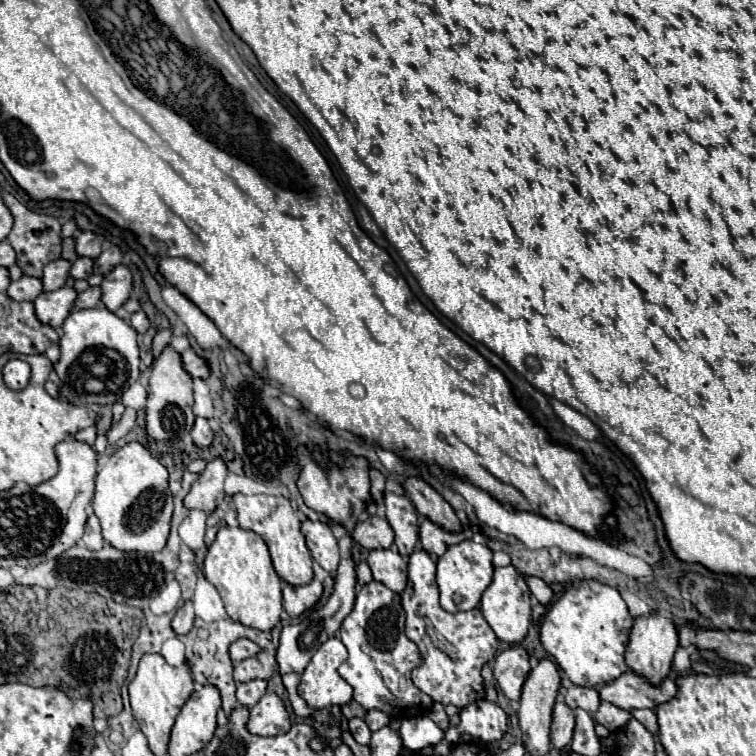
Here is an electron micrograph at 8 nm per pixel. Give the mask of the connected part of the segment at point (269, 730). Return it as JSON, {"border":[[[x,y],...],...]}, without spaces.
{"border":[[[268,691],[254,707],[250,707],[248,729],[254,735],[282,735],[290,727],[290,715],[276,693]]]}

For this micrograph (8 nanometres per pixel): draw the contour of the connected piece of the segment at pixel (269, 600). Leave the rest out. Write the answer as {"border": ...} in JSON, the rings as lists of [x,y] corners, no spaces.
{"border":[[[228,525],[220,527],[204,559],[204,577],[218,589],[226,613],[234,621],[260,631],[270,631],[280,623],[282,579],[272,567],[272,559],[268,555],[264,539],[254,531]]]}

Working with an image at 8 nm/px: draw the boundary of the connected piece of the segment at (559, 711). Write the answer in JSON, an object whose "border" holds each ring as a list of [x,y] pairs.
{"border":[[[558,699],[554,705],[554,719],[552,719],[552,733],[550,733],[552,747],[562,749],[570,745],[572,733],[574,733],[574,711],[564,701]]]}

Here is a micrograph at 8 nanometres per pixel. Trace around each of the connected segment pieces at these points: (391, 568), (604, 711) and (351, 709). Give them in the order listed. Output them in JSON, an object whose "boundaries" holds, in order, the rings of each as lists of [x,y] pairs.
{"boundaries":[[[[392,549],[370,551],[368,565],[376,581],[384,583],[396,593],[404,591],[406,581],[408,581],[408,569],[406,569],[406,561],[402,559],[398,551],[392,551]]],[[[606,701],[600,703],[600,709],[598,709],[598,713],[594,715],[594,719],[596,719],[598,723],[602,723],[608,731],[616,731],[618,727],[624,727],[630,717],[632,717],[632,715],[630,715],[626,709],[620,709],[620,707],[616,707],[616,705],[612,705],[612,703],[606,703]]],[[[352,699],[346,705],[342,705],[342,713],[346,719],[352,719],[352,717],[364,717],[366,709],[360,703],[354,703],[354,699]]]]}

